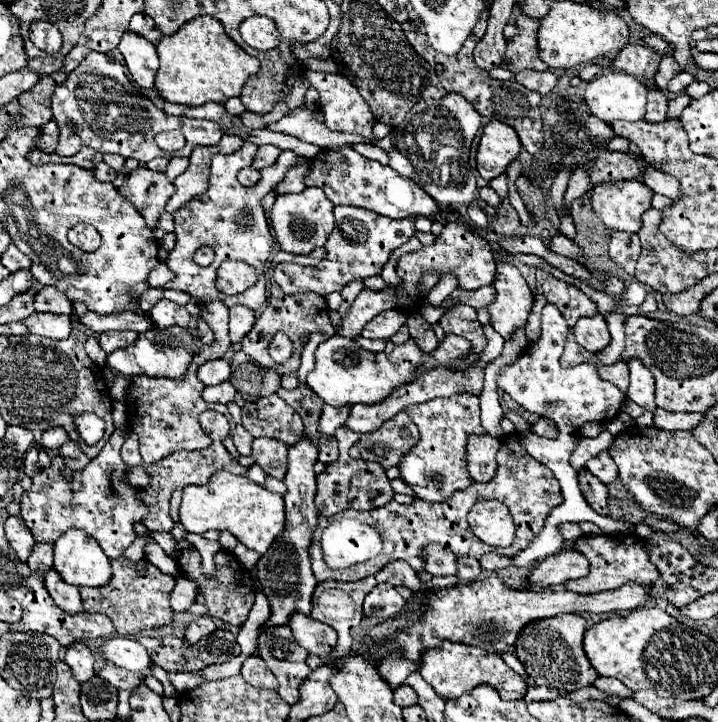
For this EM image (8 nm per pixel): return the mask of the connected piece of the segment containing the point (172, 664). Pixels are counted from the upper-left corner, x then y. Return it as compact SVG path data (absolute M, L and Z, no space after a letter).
M216 629L212 635L206 635L204 639L200 639L200 643L188 643L186 639L182 637L164 637L164 639L152 639L152 637L140 637L138 639L146 649L148 653L152 655L154 663L158 667L162 667L164 671L168 673L178 673L178 671L188 671L188 673L196 673L208 665L214 665L214 663L226 663L230 661L232 657L240 655L240 645L236 643L236 635L228 629Z

